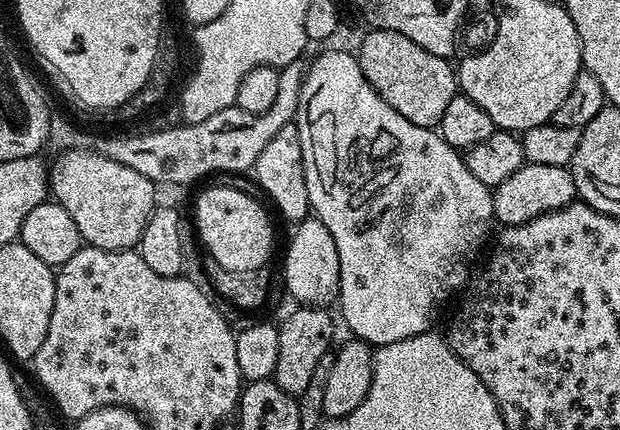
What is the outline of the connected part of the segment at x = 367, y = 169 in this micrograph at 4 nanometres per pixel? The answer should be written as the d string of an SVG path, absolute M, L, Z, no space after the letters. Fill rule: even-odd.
M328 49L313 59L304 70L304 82L300 92L300 102L296 108L294 124L298 131L298 139L302 143L302 163L306 175L306 191L311 212L319 217L334 237L338 249L338 263L340 264L340 290L338 306L344 321L353 338L358 341L367 341L369 346L379 347L398 343L402 339L410 339L419 333L427 333L433 328L440 308L451 299L455 298L467 286L470 280L468 268L476 257L476 252L484 245L488 237L488 228L494 225L492 216L492 189L487 185L478 183L470 171L467 160L462 156L461 150L450 147L444 142L436 129L418 127L398 115L378 91L364 77L364 72L359 60L352 57L344 49Z

